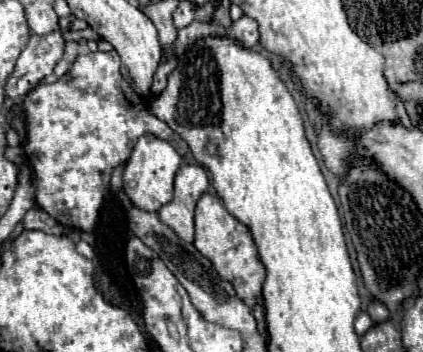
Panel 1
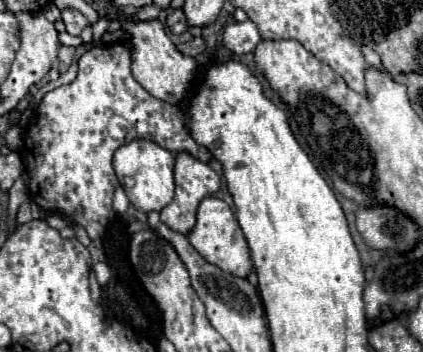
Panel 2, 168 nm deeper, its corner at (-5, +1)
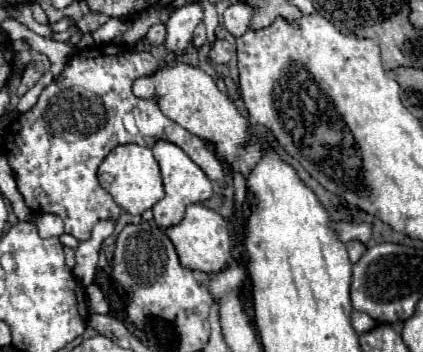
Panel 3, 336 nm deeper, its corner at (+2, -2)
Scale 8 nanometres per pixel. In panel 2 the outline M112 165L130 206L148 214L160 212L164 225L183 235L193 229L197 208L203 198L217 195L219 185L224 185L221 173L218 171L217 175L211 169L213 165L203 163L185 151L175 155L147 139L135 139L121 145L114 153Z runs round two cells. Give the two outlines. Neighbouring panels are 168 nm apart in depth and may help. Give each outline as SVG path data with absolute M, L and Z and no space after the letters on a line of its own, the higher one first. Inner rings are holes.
M135 139L126 142L115 151L112 165L120 186L129 198L130 206L149 214L150 211L160 212L171 203L175 192L173 174L175 154L171 151L163 149L154 141Z
M178 153L175 155L175 165L173 168L174 174L174 184L175 192L174 197L171 200L171 203L167 204L166 207L163 207L160 211L160 218L164 225L173 229L173 231L178 231L186 235L186 233L191 232L193 226L196 222L197 208L199 208L199 203L203 198L217 195L217 189L219 185L224 185L223 177L221 173L218 174L211 169L213 165L203 163L199 161L196 157L193 157L191 153Z

